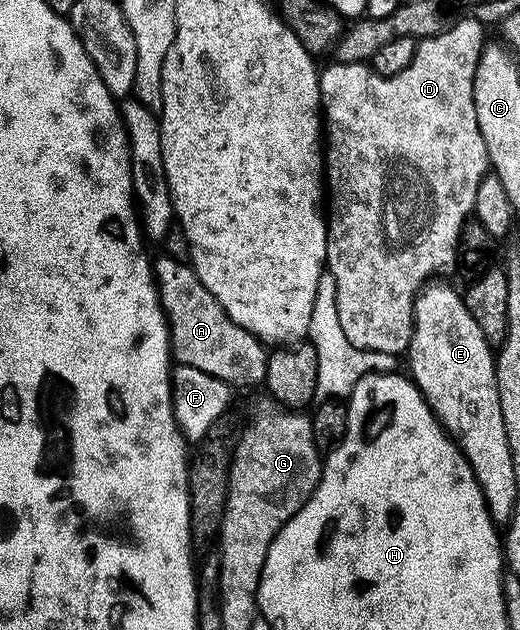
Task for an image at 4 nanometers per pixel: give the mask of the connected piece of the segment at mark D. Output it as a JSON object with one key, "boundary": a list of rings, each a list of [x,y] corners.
{"boundary":[[[479,18],[456,19],[454,23],[444,28],[442,32],[439,32],[435,36],[427,36],[424,40],[418,41],[415,45],[413,62],[409,62],[409,66],[405,66],[405,70],[401,70],[401,74],[397,74],[396,76],[378,76],[366,63],[340,64],[338,62],[331,62],[331,65],[329,65],[327,69],[324,67],[319,73],[321,120],[325,125],[325,215],[327,218],[327,263],[325,268],[326,271],[331,272],[333,278],[336,279],[337,315],[341,322],[341,329],[345,330],[345,335],[349,338],[353,346],[357,346],[361,350],[381,351],[384,354],[391,354],[396,357],[406,353],[407,347],[411,344],[411,335],[415,329],[415,299],[419,297],[419,293],[423,291],[428,282],[434,281],[436,278],[446,277],[443,275],[445,275],[447,271],[452,271],[452,269],[455,268],[455,254],[459,251],[459,235],[461,234],[463,225],[467,223],[469,217],[475,211],[473,201],[477,199],[477,186],[481,186],[481,178],[488,175],[489,172],[485,138],[481,138],[481,130],[477,126],[477,110],[473,106],[473,78],[477,74],[477,62],[481,58],[485,43],[483,27],[485,27],[484,21]]]}

